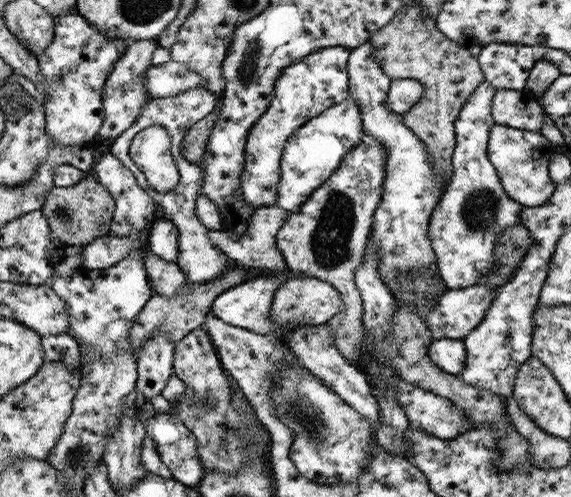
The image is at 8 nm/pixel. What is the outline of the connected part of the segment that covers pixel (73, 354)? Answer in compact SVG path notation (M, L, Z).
M70 333L51 334L42 337L44 362L64 362L68 367L78 367L80 361L79 341Z

